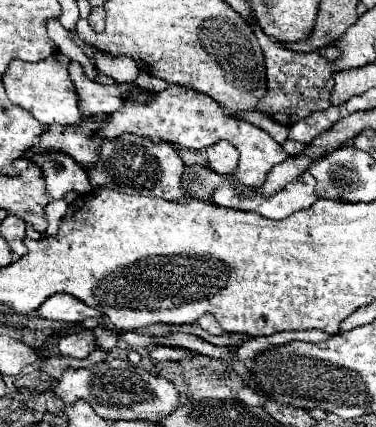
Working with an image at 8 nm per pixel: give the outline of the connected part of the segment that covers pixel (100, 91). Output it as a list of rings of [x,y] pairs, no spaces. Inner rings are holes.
[[[71,62],[69,76],[73,82],[77,82],[79,100],[81,100],[79,110],[83,116],[105,118],[123,106],[123,98],[119,94],[119,88],[117,86],[103,86],[103,84],[89,80],[79,62]]]

